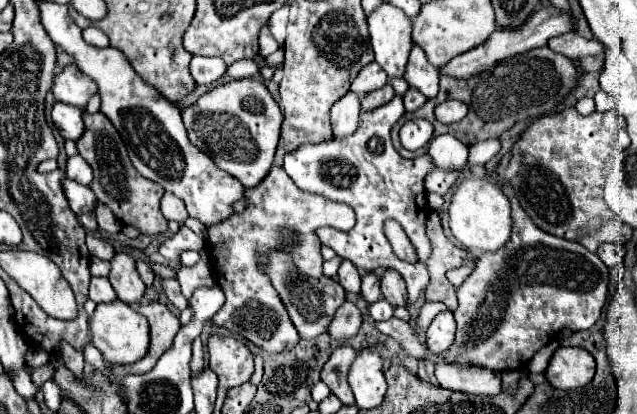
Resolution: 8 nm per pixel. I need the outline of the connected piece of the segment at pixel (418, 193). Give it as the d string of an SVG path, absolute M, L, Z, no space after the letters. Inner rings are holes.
M395 96L389 104L375 108L371 112L361 114L359 130L347 138L333 138L321 144L305 144L295 152L285 154L285 172L289 178L307 192L323 194L325 198L333 198L337 202L347 202L355 214L357 224L349 232L339 232L335 228L319 228L317 236L323 246L329 246L337 252L337 256L351 260L357 268L395 268L407 282L407 308L411 308L419 296L425 292L429 284L427 260L431 254L431 242L425 234L425 220L429 214L427 192L425 192L425 176L433 170L431 158L425 154L423 158L407 160L397 154L391 144L391 128L403 114L401 96ZM397 220L407 232L409 240L417 248L417 262L403 262L395 256L385 232L383 222Z

